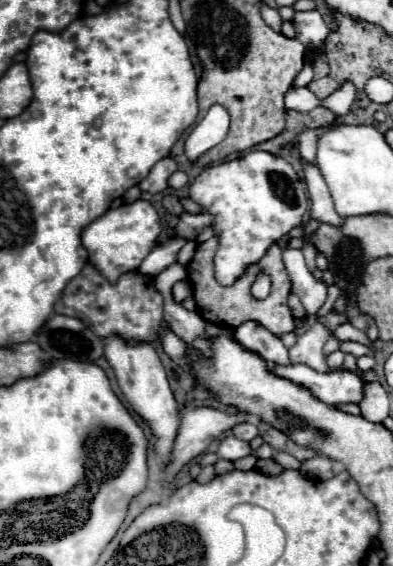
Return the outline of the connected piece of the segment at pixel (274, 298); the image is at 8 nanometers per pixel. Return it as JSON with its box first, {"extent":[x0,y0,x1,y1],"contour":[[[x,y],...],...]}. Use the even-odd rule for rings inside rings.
{"extent":[187,236,295,336],"contour":[[[213,236],[207,242],[197,246],[197,252],[195,252],[193,260],[187,266],[187,276],[189,276],[187,280],[193,288],[193,298],[197,302],[199,314],[207,322],[217,324],[217,326],[227,326],[227,328],[237,328],[247,320],[255,320],[255,322],[263,324],[267,330],[271,330],[277,336],[281,336],[285,332],[293,332],[295,320],[293,320],[293,314],[291,314],[291,308],[289,308],[289,302],[287,302],[289,294],[291,294],[291,280],[287,276],[287,270],[285,270],[283,258],[281,258],[281,248],[277,244],[271,246],[269,252],[257,264],[253,264],[243,278],[239,278],[229,288],[223,288],[221,284],[217,284],[217,280],[213,276],[215,250],[217,250],[217,238]],[[261,272],[265,272],[271,278],[271,294],[263,300],[257,300],[253,294],[249,294],[249,290],[251,290],[257,274],[261,274]]]}

